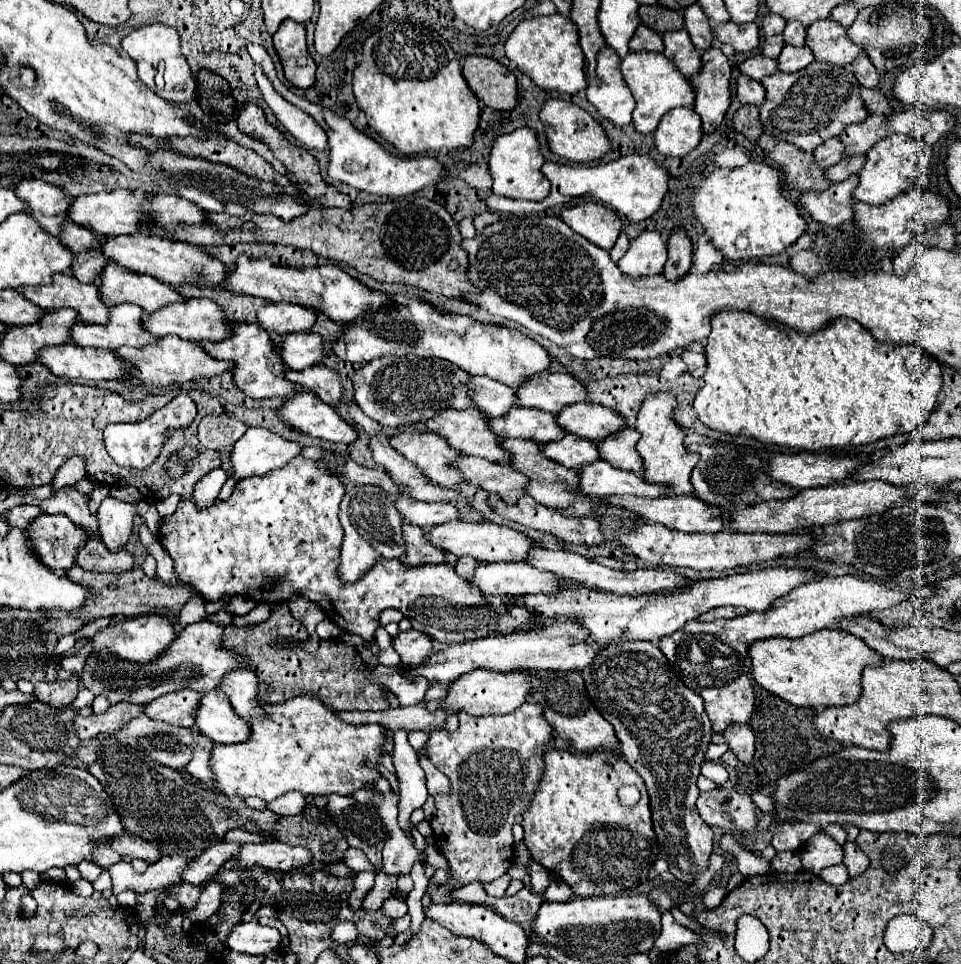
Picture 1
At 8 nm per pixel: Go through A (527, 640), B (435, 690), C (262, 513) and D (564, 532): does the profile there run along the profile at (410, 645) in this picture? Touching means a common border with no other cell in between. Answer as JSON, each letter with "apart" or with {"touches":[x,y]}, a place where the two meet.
{"A":{"touches":[423,661]},"B":"apart","C":{"touches":[426,633]},"D":"apart"}

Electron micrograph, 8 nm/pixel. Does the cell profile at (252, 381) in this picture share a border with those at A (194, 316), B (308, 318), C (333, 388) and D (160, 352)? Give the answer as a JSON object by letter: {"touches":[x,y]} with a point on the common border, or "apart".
{"A":{"touches":[219,341]},"B":{"touches":[266,330]},"C":{"touches":[292,382]},"D":{"touches":[217,358]}}

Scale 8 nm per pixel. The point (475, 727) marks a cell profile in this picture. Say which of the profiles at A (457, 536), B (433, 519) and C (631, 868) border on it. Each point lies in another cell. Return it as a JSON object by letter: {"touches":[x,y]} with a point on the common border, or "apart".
{"A":"apart","B":"apart","C":{"touches":[538,782]}}

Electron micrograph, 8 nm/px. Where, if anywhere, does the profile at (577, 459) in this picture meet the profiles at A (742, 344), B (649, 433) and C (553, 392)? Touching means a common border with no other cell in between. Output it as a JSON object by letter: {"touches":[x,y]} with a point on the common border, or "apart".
{"A":"apart","B":"apart","C":"apart"}

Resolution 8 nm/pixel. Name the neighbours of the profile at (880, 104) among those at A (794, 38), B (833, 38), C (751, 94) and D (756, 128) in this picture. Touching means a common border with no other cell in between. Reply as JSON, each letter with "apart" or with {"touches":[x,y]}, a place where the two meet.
{"A":"apart","B":"apart","C":"apart","D":"apart"}

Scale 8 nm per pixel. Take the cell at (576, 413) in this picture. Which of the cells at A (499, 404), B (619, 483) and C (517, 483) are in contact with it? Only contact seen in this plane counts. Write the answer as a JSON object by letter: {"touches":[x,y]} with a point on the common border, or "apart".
{"A":"apart","B":"apart","C":"apart"}

